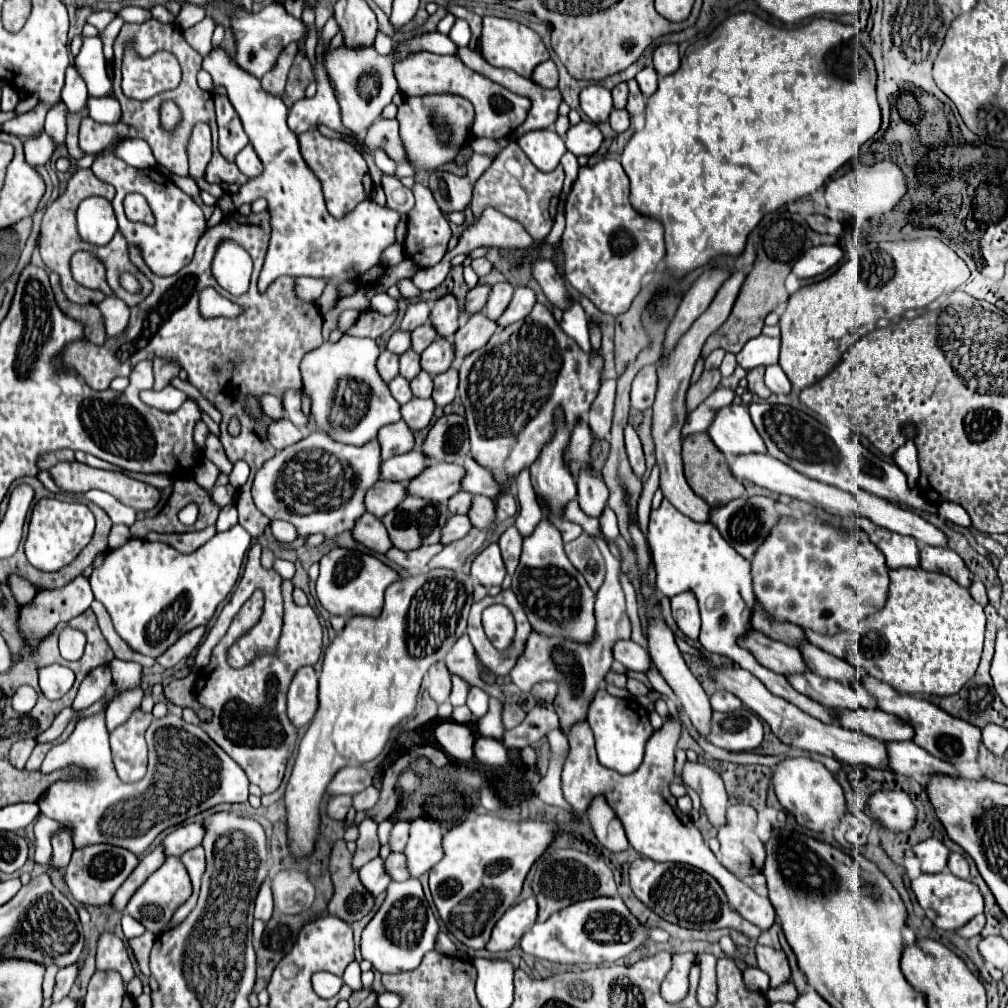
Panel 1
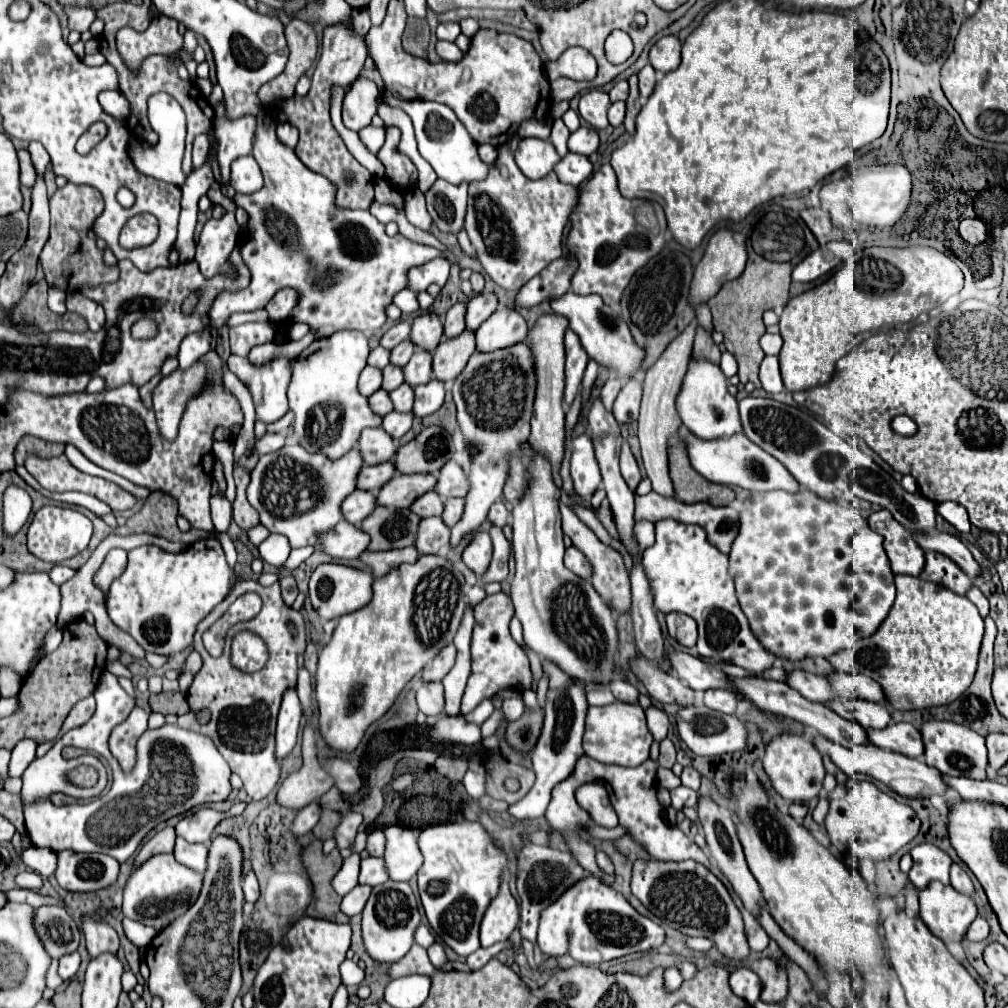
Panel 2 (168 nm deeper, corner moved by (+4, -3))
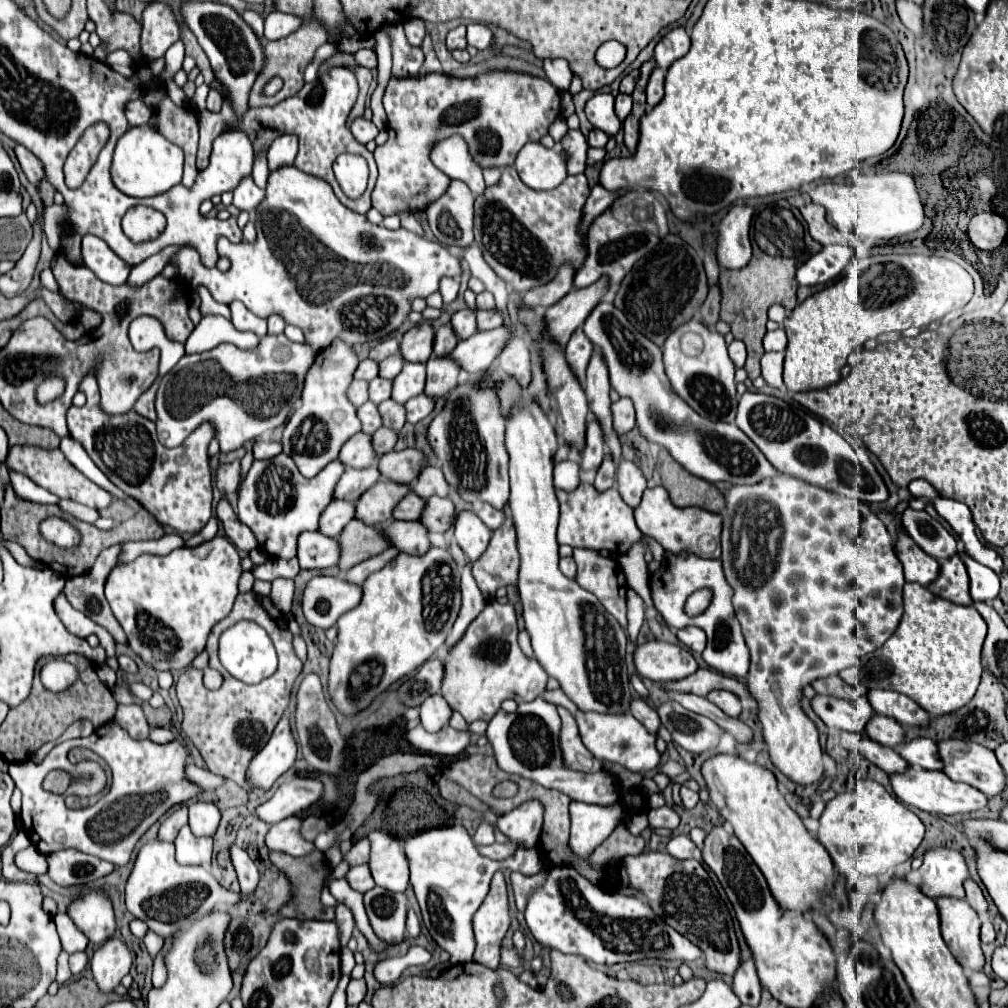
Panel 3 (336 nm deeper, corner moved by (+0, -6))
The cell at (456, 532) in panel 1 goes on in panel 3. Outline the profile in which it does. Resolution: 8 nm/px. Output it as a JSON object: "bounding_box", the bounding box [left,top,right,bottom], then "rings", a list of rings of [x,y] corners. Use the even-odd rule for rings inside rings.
{"bounding_box":[382,521,430,555],"rings":[[[392,521],[388,527],[382,527],[382,535],[390,539],[390,547],[408,555],[422,555],[430,549],[428,531],[420,521]]]}

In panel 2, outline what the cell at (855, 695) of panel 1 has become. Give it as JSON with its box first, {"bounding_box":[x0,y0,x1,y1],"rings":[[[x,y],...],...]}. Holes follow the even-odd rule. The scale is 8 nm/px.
{"bounding_box":[826,698,890,728],"rings":[[[838,698],[834,704],[826,704],[832,708],[836,714],[840,714],[846,720],[858,722],[864,728],[884,728],[890,724],[890,710],[886,704],[874,704],[868,700],[848,700],[848,698]]]}

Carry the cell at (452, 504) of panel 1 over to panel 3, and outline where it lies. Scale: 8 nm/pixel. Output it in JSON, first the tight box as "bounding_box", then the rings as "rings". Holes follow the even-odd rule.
{"bounding_box":[392,493,426,521],"rings":[[[406,493],[404,499],[398,501],[398,507],[394,507],[392,517],[394,517],[394,519],[404,519],[404,521],[414,521],[414,519],[420,517],[424,505],[426,505],[424,499],[420,499],[420,497],[414,495],[414,493]]]}

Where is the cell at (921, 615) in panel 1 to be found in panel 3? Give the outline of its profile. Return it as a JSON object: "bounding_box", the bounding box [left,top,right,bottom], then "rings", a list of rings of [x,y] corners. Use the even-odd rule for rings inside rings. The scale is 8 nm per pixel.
{"bounding_box":[862,583,986,717],"rings":[[[920,583],[904,585],[904,617],[894,635],[862,667],[862,685],[868,689],[890,689],[914,699],[932,717],[958,711],[974,697],[983,666],[980,663],[986,621],[972,607],[930,595]]]}

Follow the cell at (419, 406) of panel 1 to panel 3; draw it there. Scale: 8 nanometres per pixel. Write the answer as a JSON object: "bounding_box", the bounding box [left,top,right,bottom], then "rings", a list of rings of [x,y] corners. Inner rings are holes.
{"bounding_box":[372,427,398,455],"rings":[[[380,427],[380,429],[372,435],[372,443],[374,443],[376,455],[384,455],[384,453],[392,451],[392,449],[394,449],[394,443],[396,443],[396,437],[398,437],[396,431],[386,429],[386,427]]]}

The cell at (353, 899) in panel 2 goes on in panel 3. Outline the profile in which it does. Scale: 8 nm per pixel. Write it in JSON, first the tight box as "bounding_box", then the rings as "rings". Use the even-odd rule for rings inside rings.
{"bounding_box":[336,905,354,947],"rings":[[[338,905],[336,907],[336,925],[340,931],[340,943],[342,947],[348,943],[348,939],[352,937],[352,929],[354,929],[354,917],[350,913],[350,909],[346,905]]]}

